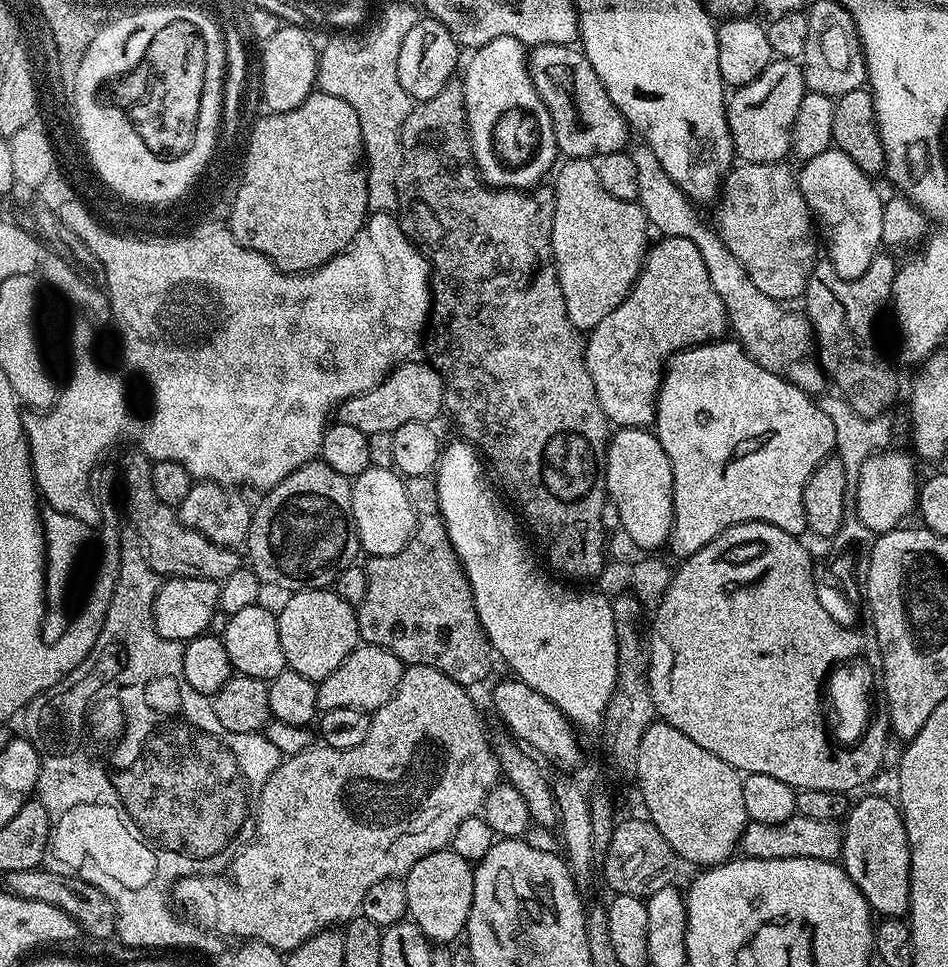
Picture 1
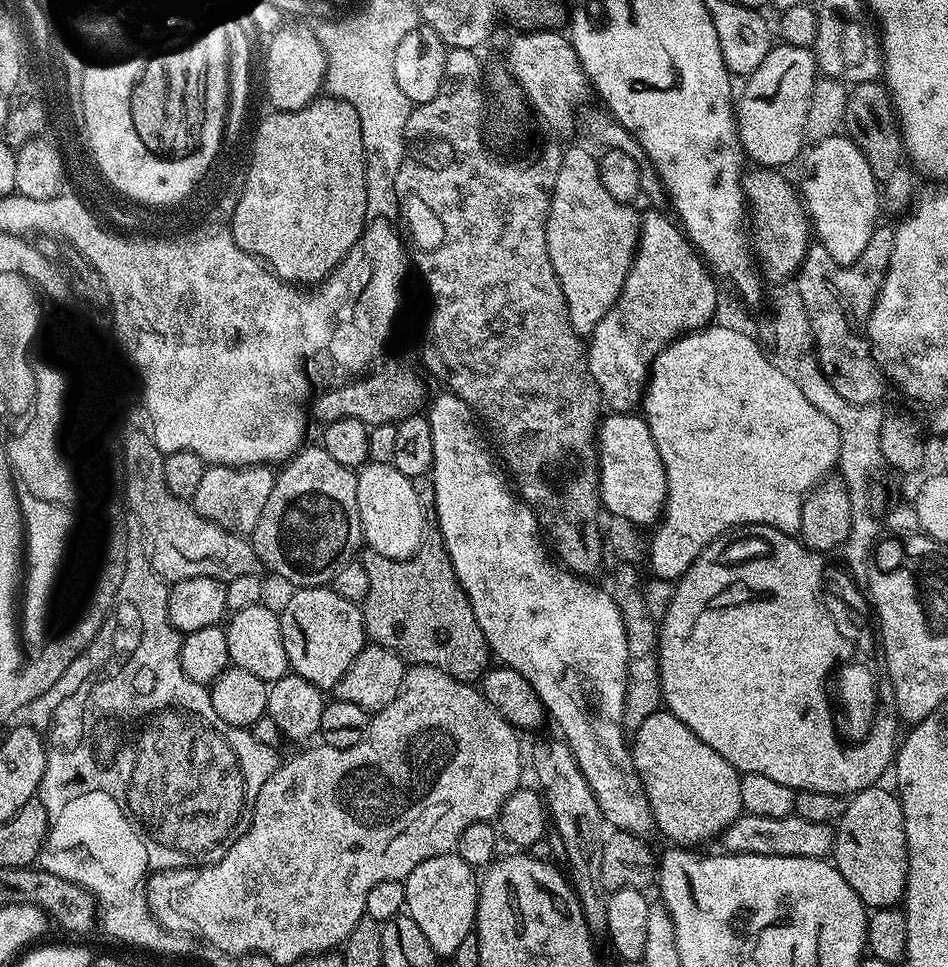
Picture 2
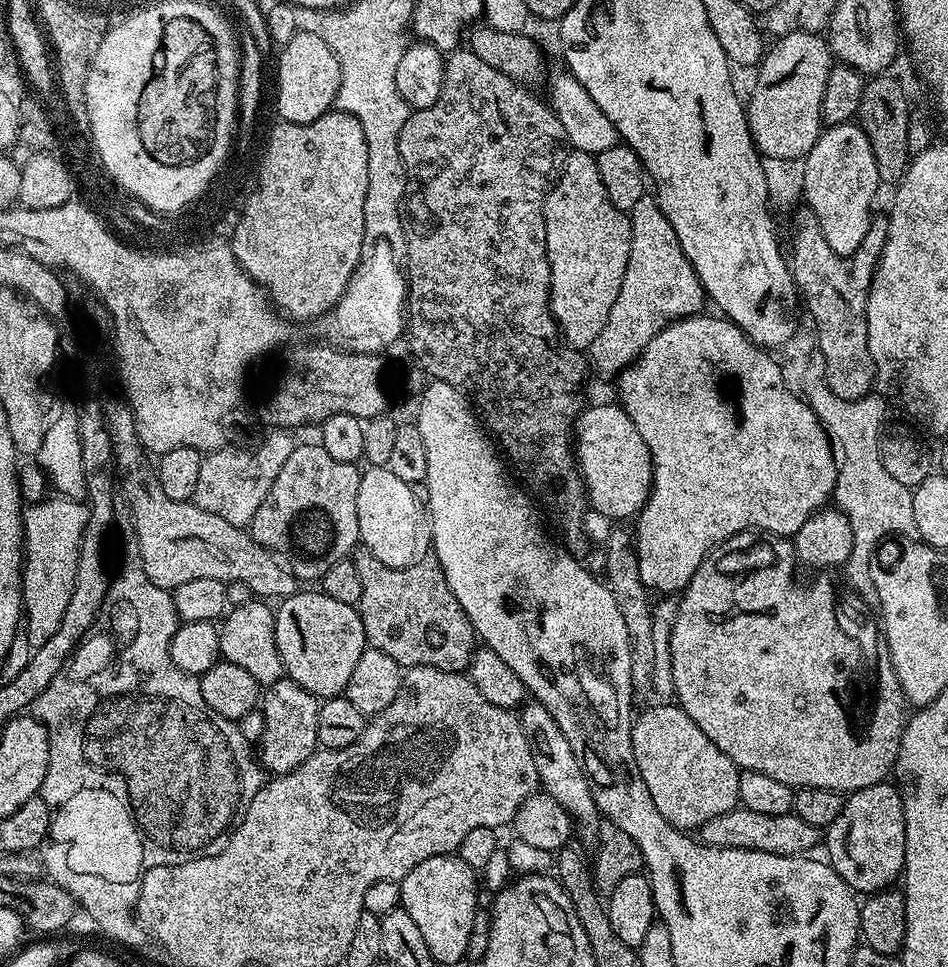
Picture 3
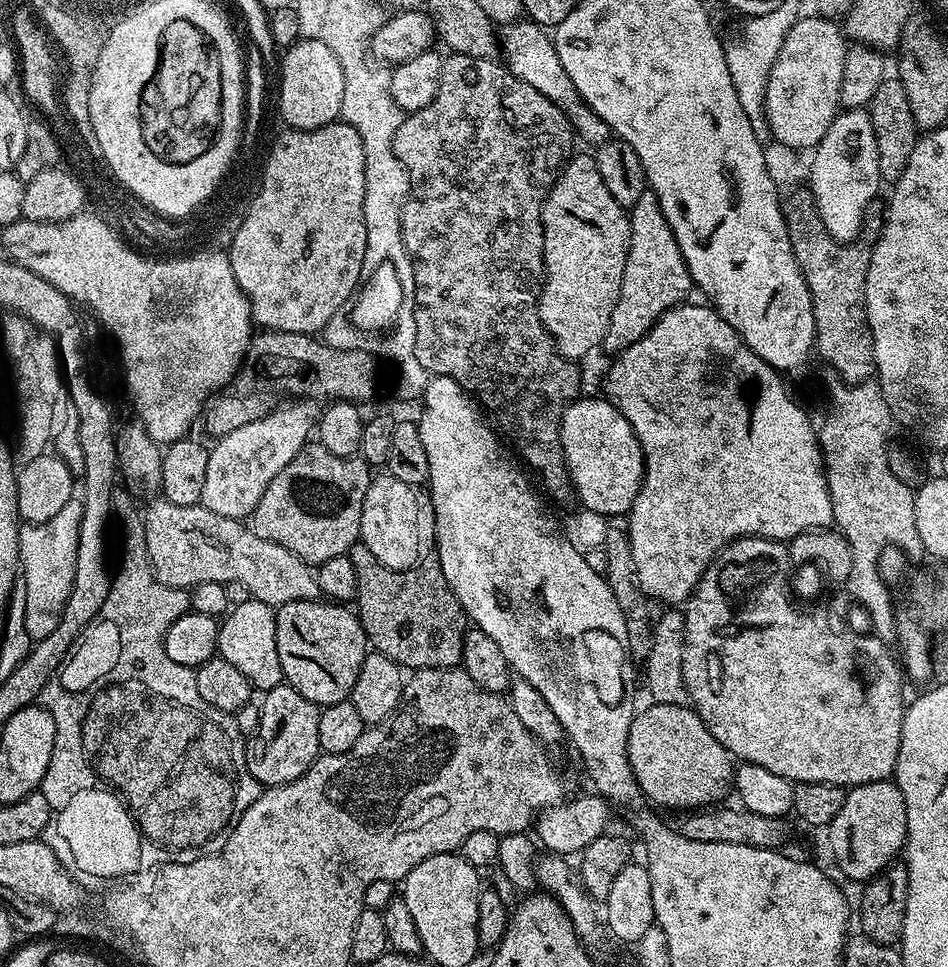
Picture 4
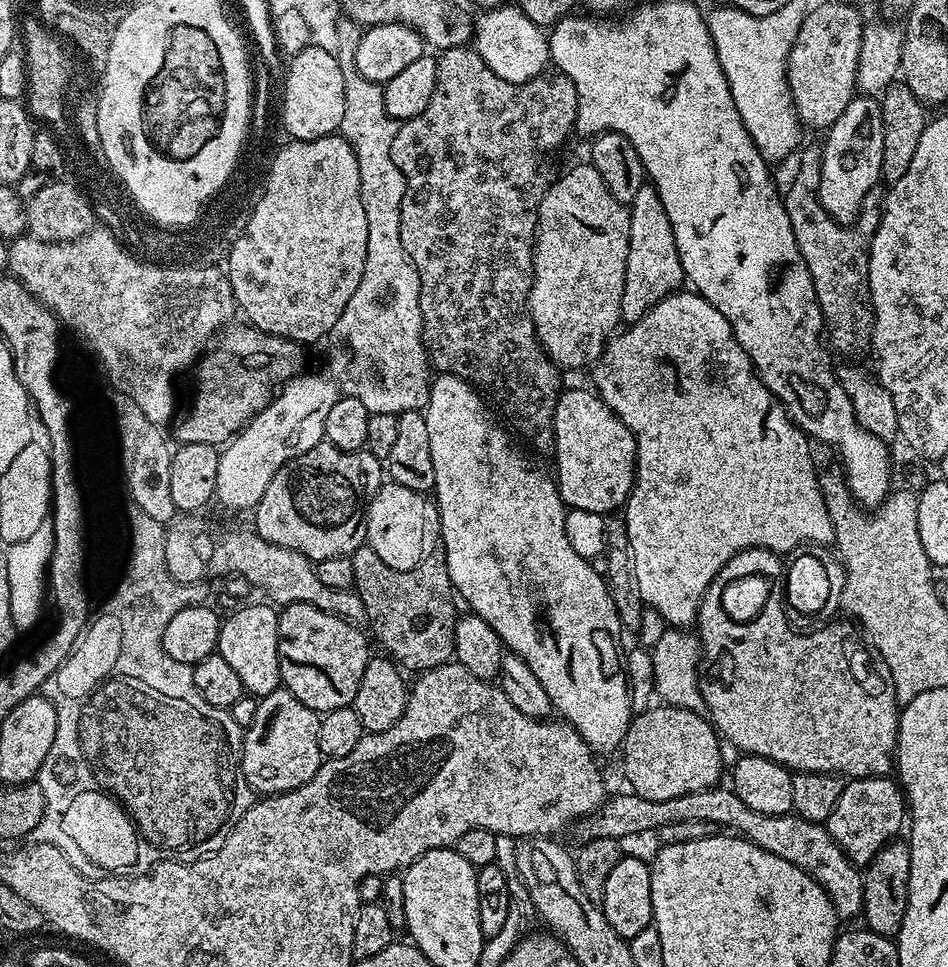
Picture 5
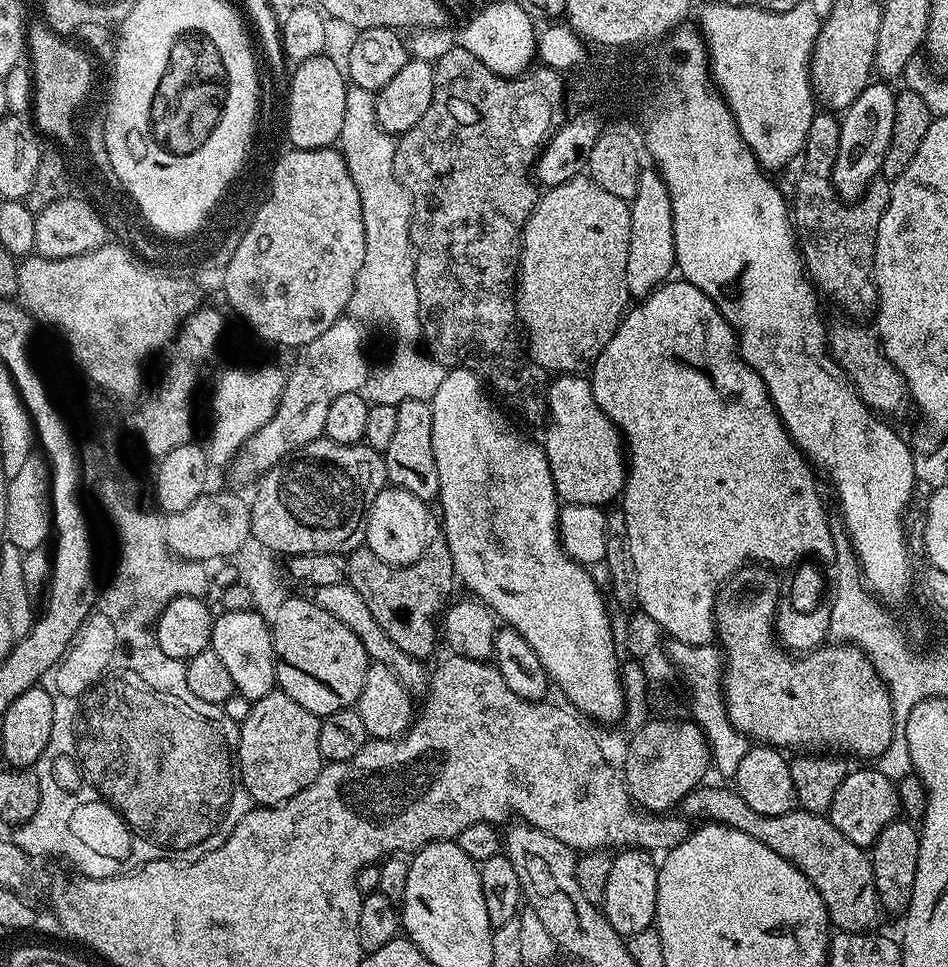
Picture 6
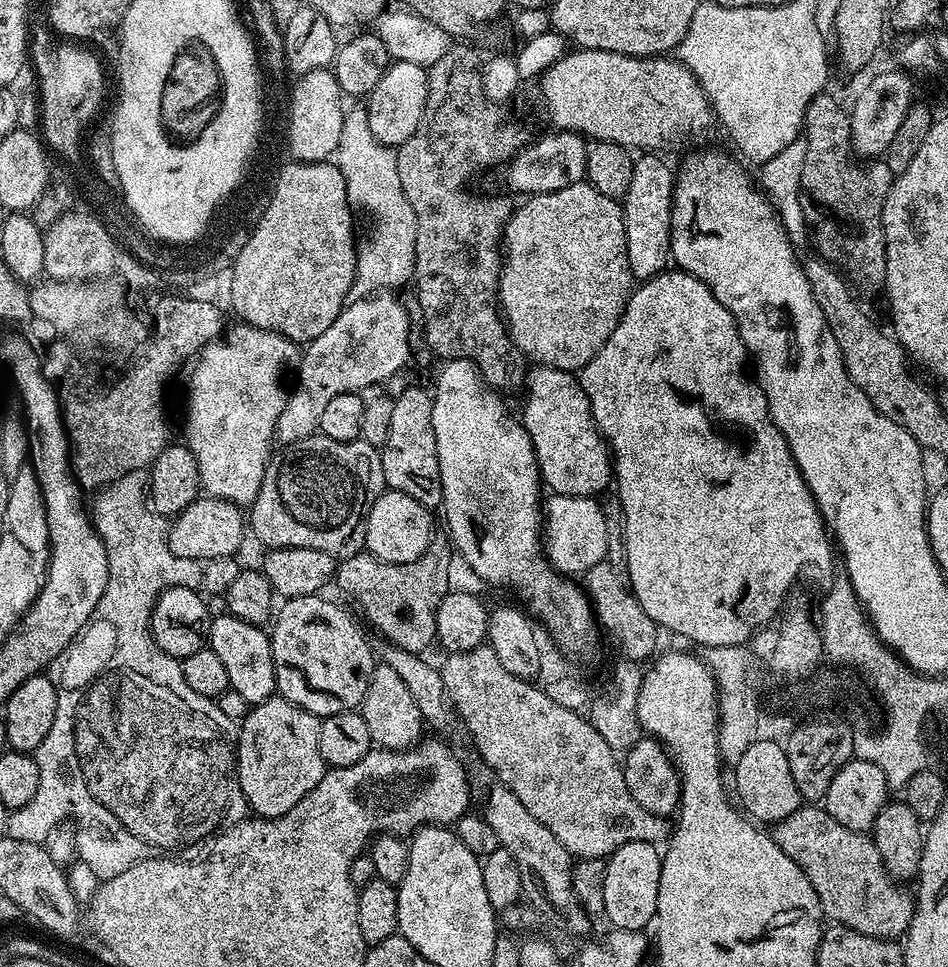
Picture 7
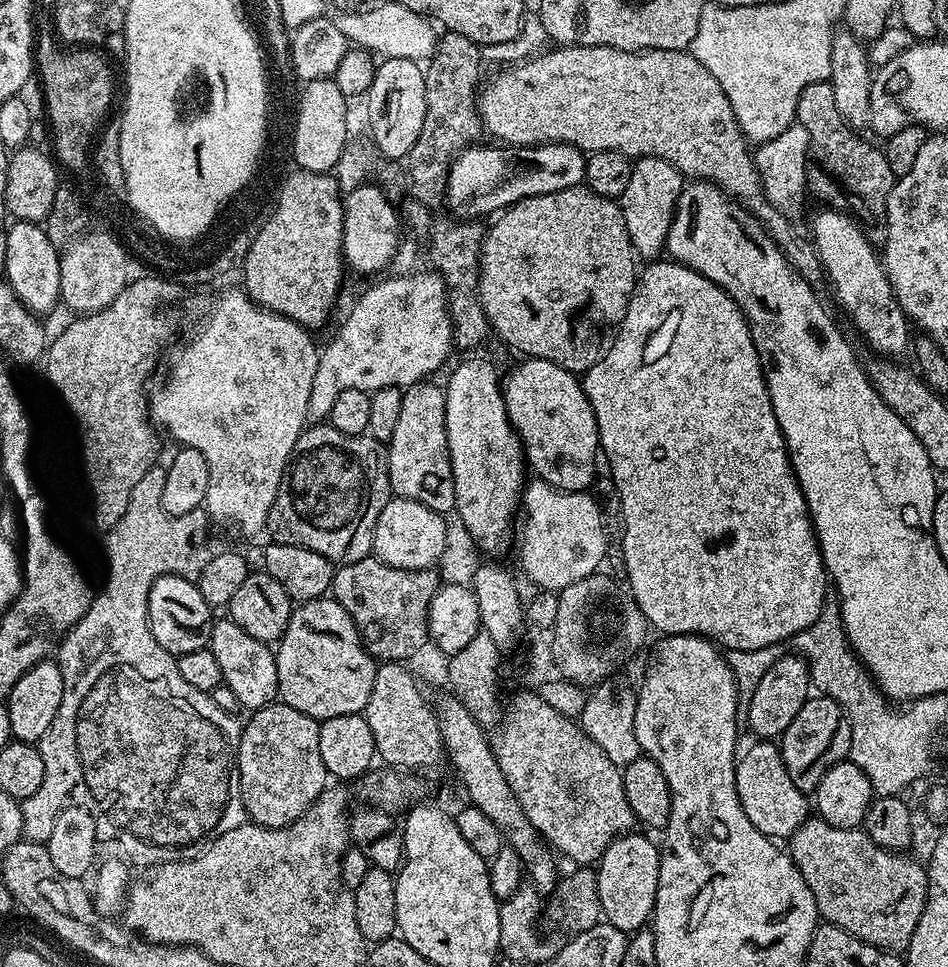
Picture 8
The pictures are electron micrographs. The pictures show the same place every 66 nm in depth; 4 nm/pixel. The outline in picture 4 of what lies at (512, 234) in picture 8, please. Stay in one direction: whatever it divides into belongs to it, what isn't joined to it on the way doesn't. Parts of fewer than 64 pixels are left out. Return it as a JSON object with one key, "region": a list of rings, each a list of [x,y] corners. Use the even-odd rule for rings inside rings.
{"region":[[[595,155],[574,156],[565,163],[560,175],[556,177],[555,184],[553,184],[547,198],[544,200],[544,209],[540,212],[540,217],[544,223],[544,283],[540,289],[539,306],[540,317],[546,326],[546,330],[552,335],[556,349],[568,360],[580,362],[583,361],[583,356],[590,355],[595,348],[599,349],[604,343],[604,335],[610,326],[610,318],[614,314],[618,294],[622,290],[622,274],[626,270],[626,254],[630,246],[630,222],[628,221],[628,212],[621,204],[614,202],[610,190],[606,190],[606,182],[602,182],[602,174],[598,174]]]}

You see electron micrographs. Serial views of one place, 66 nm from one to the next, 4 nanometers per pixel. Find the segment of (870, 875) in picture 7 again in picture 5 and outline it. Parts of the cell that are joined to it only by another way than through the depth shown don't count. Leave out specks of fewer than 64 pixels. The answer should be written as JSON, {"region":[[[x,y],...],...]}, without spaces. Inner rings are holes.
{"region":[[[717,786],[698,790],[694,794],[682,794],[678,798],[651,800],[635,794],[616,796],[605,799],[597,812],[583,816],[571,825],[570,833],[577,845],[590,842],[594,838],[610,838],[620,840],[624,836],[632,836],[635,832],[652,832],[674,826],[674,822],[710,822],[739,834],[743,839],[756,844],[770,854],[778,854],[778,858],[786,858],[794,866],[798,866],[814,882],[826,890],[830,902],[834,906],[837,917],[841,921],[851,916],[859,917],[864,911],[864,877],[861,869],[853,864],[844,851],[834,842],[824,824],[806,822],[795,814],[787,816],[771,816],[758,814],[758,810],[750,810],[742,798],[728,786]]]}

